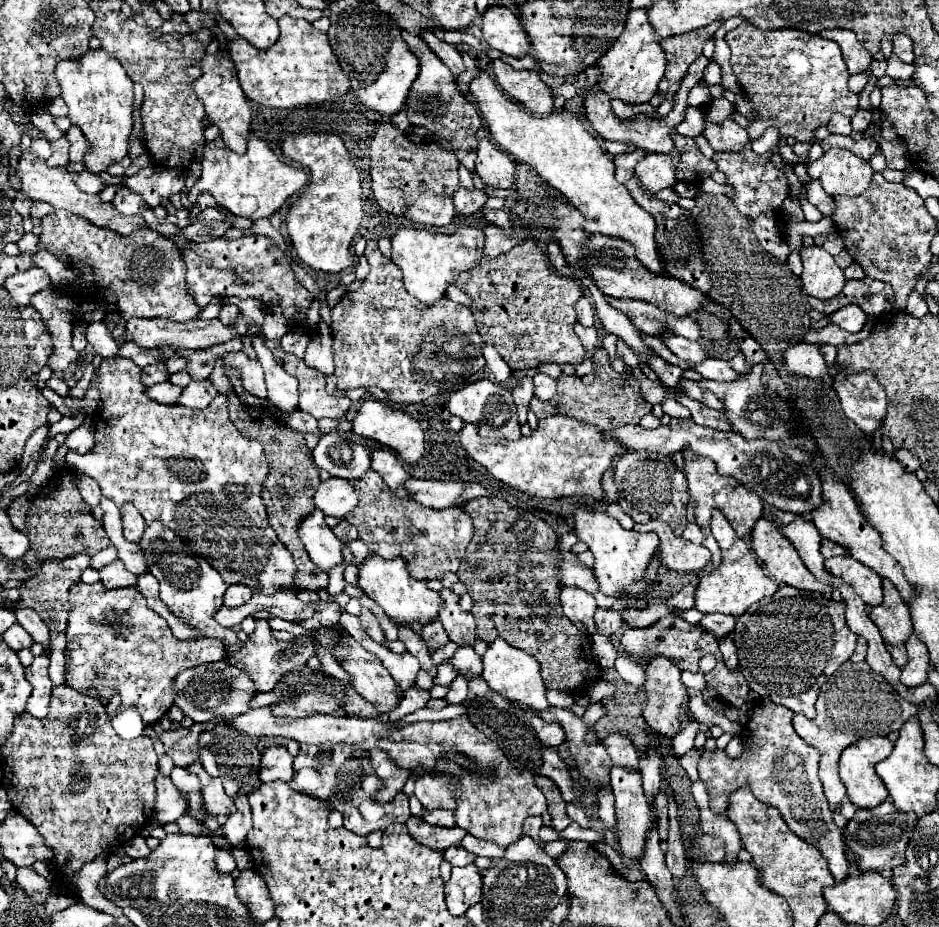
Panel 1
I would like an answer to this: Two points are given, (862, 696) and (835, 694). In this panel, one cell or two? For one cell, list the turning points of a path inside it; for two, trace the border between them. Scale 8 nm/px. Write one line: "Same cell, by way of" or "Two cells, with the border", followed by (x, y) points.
Same cell, by way of (849, 695)

